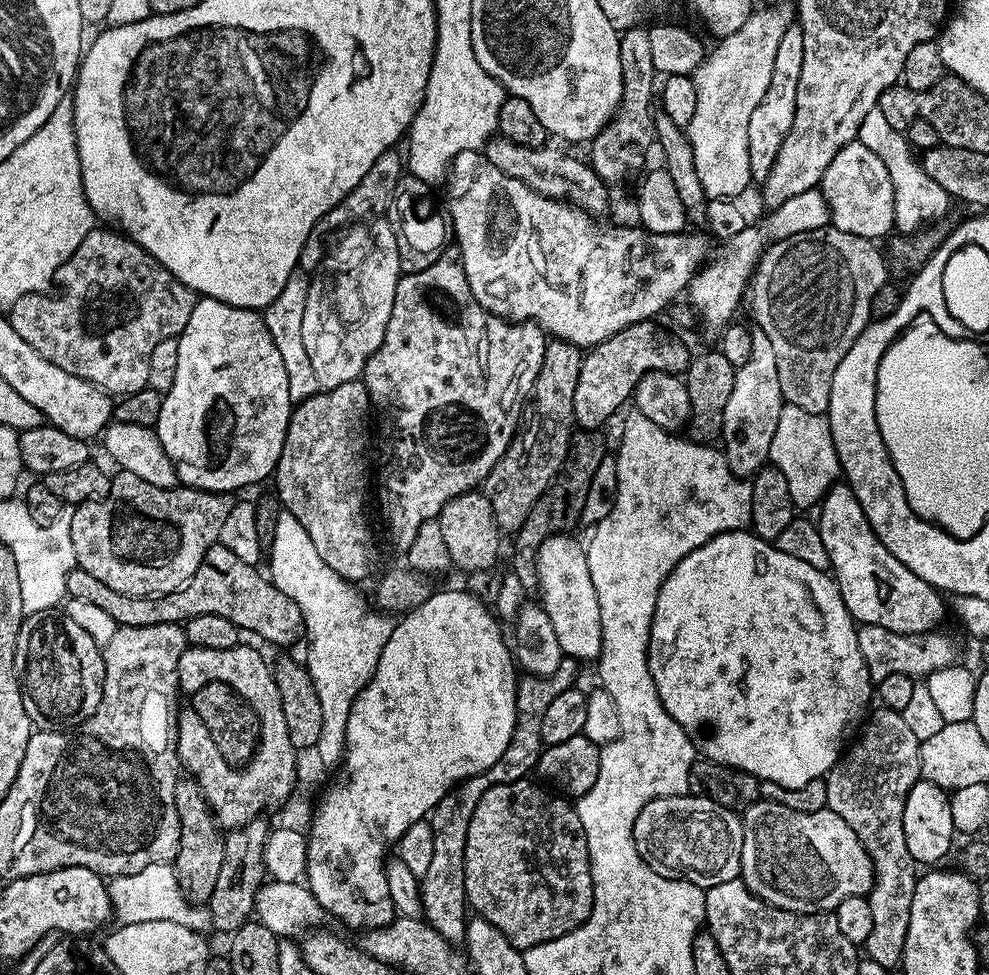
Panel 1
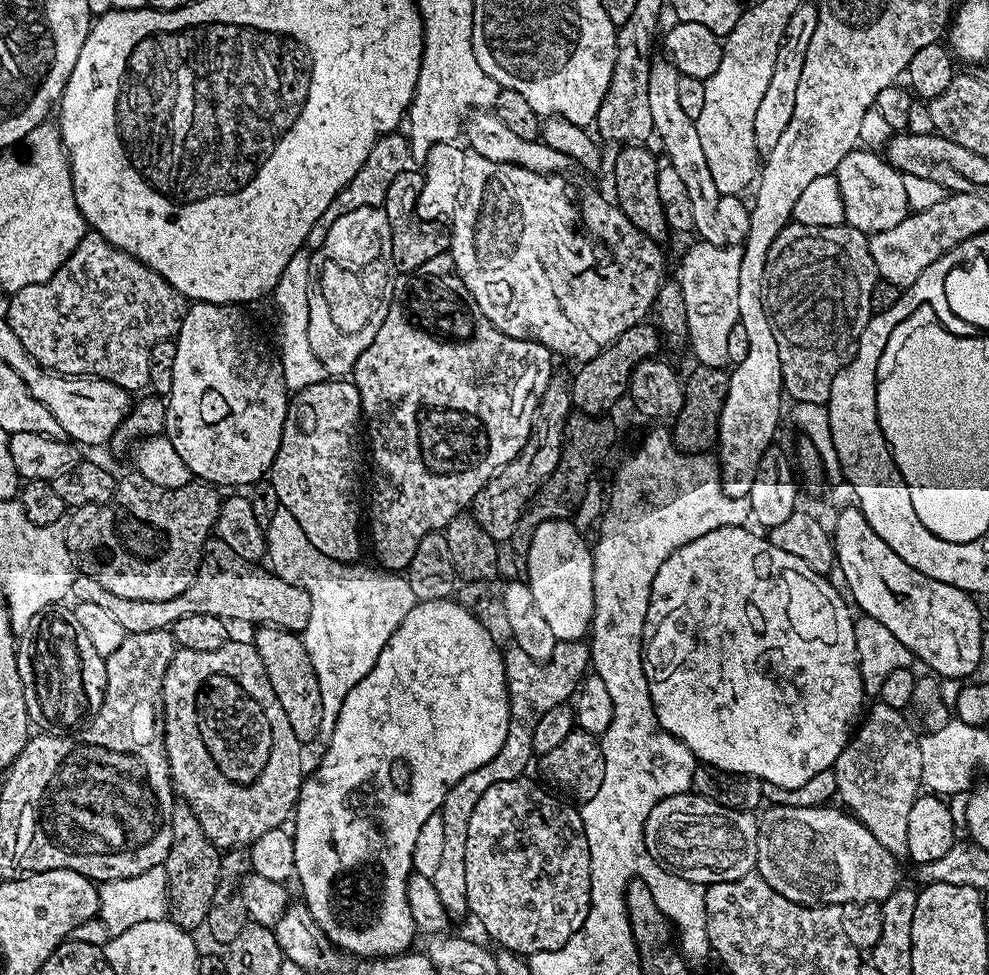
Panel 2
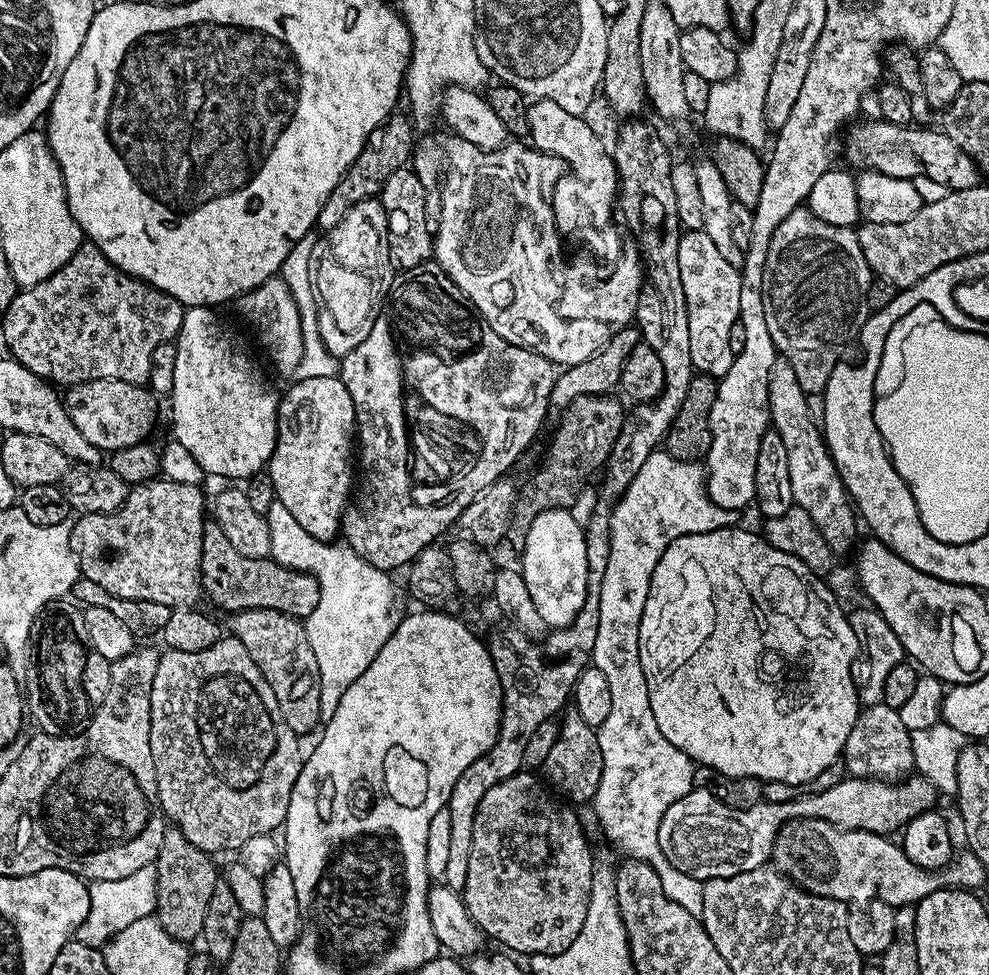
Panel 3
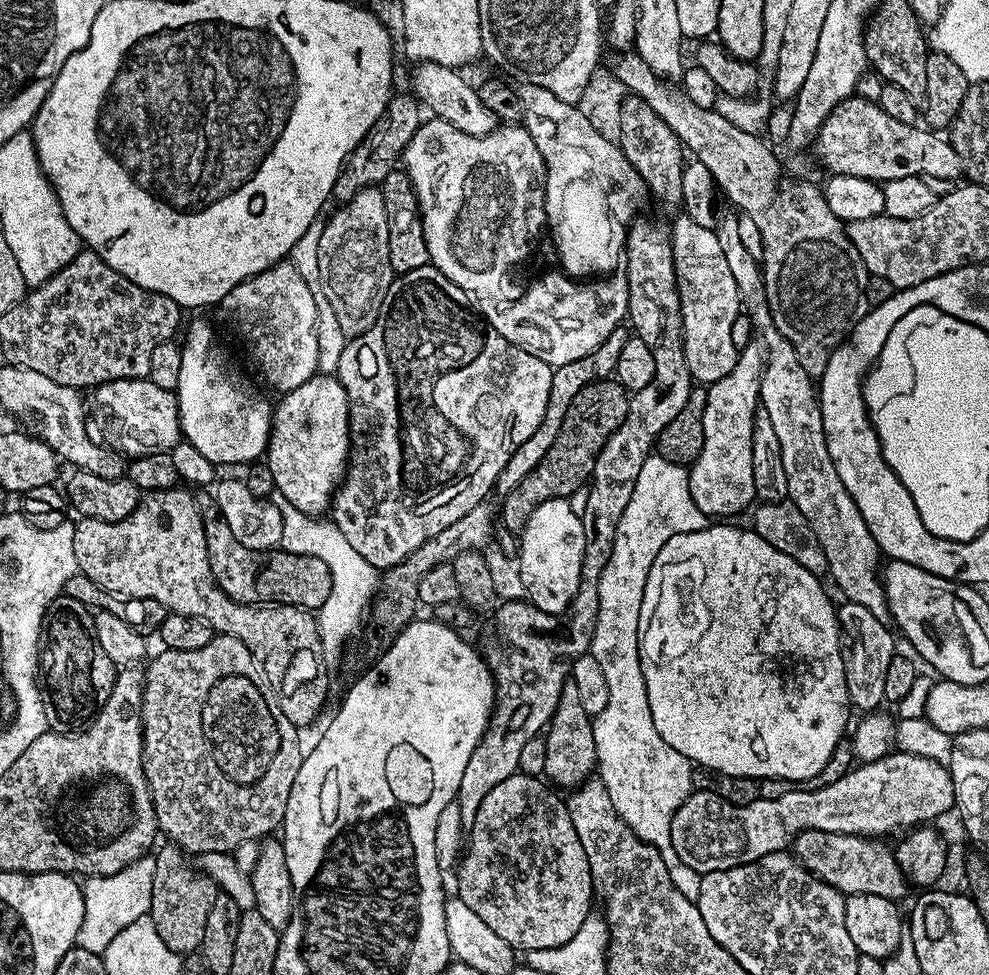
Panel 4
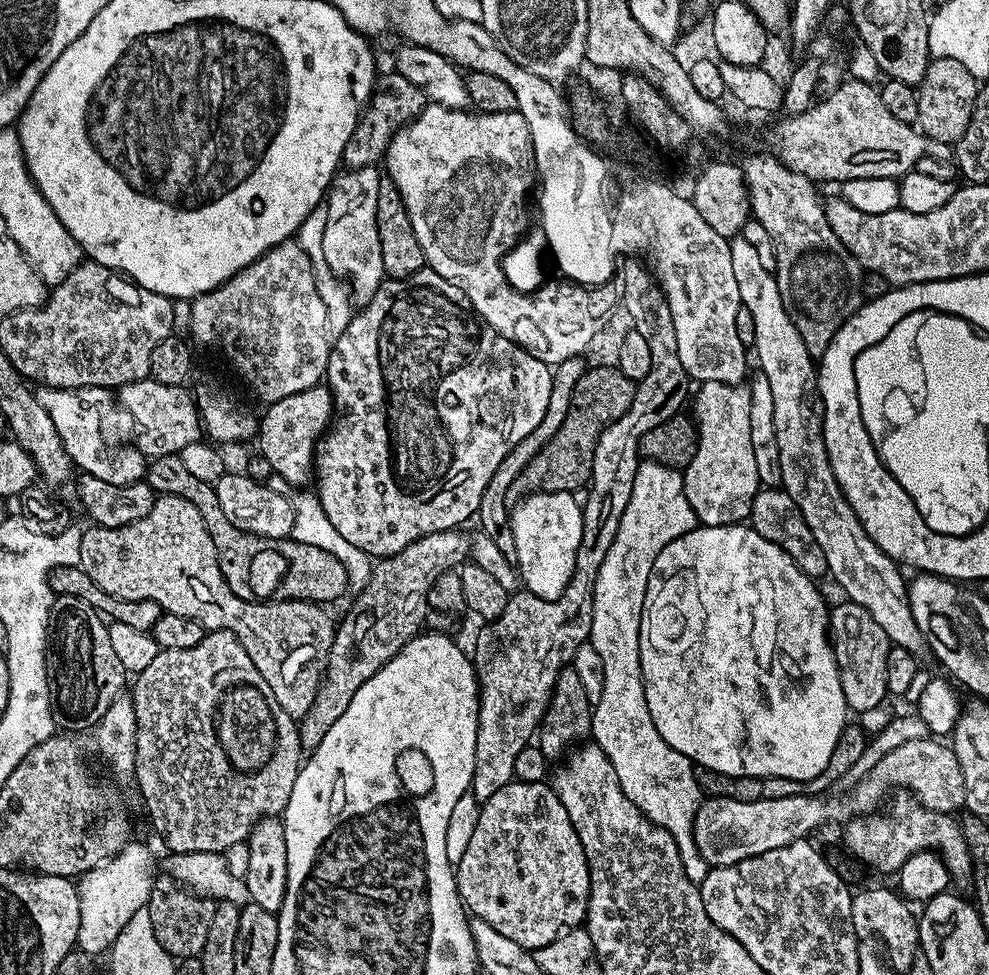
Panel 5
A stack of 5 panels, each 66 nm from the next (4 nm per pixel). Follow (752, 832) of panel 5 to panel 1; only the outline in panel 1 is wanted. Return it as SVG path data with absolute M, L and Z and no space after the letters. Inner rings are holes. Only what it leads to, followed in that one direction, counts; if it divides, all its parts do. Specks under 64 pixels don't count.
M660 796L646 802L632 827L634 846L638 854L655 872L663 876L689 880L700 888L710 889L715 884L730 882L740 876L740 851L744 841L744 821L731 808L723 808L701 796Z

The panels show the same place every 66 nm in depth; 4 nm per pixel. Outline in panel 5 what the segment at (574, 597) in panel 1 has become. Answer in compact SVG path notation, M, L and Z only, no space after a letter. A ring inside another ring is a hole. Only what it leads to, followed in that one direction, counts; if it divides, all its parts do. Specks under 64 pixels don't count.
M539 492L511 509L518 576L523 587L538 598L557 600L574 574L584 517L581 501L576 499L570 492Z

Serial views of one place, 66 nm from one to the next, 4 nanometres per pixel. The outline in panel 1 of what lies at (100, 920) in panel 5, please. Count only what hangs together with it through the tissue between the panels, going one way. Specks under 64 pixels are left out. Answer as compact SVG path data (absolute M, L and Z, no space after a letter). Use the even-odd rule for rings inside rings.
M155 864L146 866L146 870L138 870L138 874L114 876L107 881L107 885L108 897L112 903L112 916L118 918L120 924L173 920L186 926L191 932L204 934L209 931L210 921L207 911L187 900L182 894L172 864Z

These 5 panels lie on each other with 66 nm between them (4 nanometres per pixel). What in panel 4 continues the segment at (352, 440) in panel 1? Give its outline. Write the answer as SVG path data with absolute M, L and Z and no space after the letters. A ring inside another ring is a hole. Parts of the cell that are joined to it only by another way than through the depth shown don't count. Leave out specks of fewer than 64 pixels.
M317 374L311 376L306 382L302 382L302 386L298 386L294 390L283 393L279 397L280 401L275 401L274 411L272 414L272 432L268 436L268 450L266 453L266 463L270 466L270 474L274 474L274 482L276 483L276 492L284 495L282 498L284 504L294 506L298 510L302 510L308 516L317 518L323 517L329 511L332 497L335 496L340 482L344 478L345 471L348 467L348 454L350 451L350 437L348 435L348 399L346 398L346 390L342 386L342 382L336 379L332 374Z

